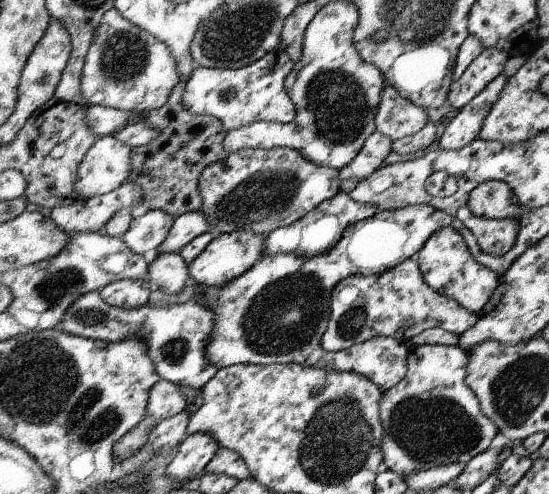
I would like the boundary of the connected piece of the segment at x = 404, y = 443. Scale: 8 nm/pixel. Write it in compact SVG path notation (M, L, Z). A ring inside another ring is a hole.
M421 345L411 348L406 377L394 388L383 391L379 402L383 424L382 461L389 470L409 476L413 472L437 466L453 463L466 465L499 440L498 427L483 414L478 395L465 382L467 364L467 352L459 346Z

